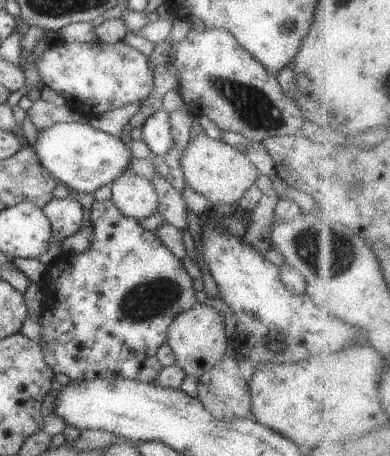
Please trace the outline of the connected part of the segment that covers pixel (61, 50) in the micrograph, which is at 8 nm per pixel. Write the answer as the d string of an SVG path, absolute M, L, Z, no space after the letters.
M56 35L52 46L36 60L35 67L45 86L62 96L71 109L90 119L128 104L142 103L155 84L147 58L124 41L116 44L99 40L62 44L62 37Z

